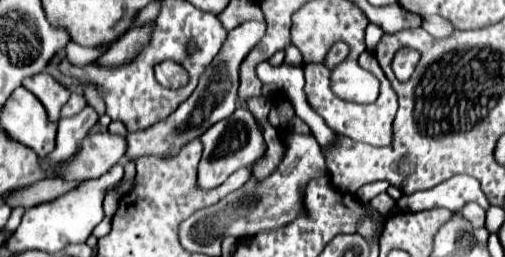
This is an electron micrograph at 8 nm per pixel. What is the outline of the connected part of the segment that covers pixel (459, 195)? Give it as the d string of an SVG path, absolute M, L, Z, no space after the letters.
M457 175L429 191L417 191L413 195L403 195L397 201L397 207L401 211L409 211L409 213L427 211L427 209L435 209L435 207L445 207L453 213L461 213L461 209L471 201L481 205L483 209L489 209L489 201L481 193L477 179L473 179L469 175Z

